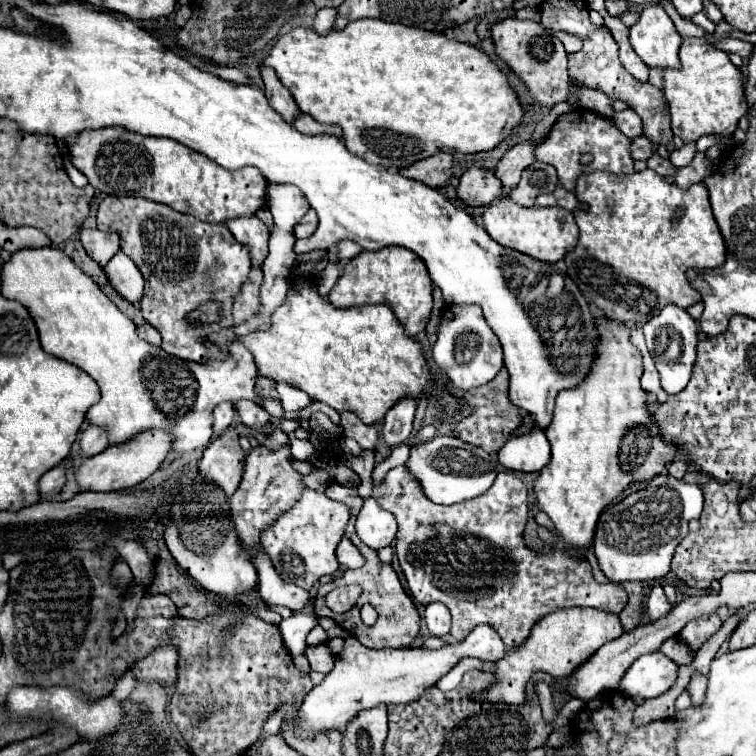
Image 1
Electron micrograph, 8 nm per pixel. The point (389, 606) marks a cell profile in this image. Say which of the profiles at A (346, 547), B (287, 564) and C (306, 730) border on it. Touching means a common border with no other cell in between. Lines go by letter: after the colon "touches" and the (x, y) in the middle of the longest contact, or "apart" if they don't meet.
A: touches (359, 552)
B: touches (344, 505)
C: touches (377, 648)

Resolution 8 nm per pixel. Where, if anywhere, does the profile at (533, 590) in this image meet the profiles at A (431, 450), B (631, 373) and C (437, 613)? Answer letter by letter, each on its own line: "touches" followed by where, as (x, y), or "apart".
A: touches (445, 504)
B: touches (574, 548)
C: touches (448, 611)

